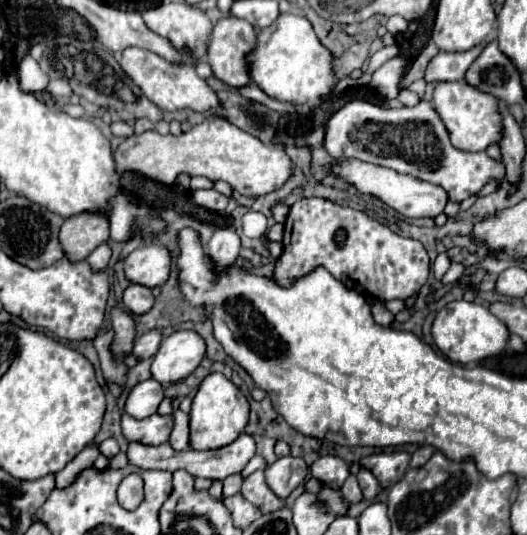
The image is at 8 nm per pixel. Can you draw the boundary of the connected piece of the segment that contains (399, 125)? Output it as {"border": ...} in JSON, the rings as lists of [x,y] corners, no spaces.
{"border":[[[351,100],[327,120],[323,146],[335,160],[357,158],[443,186],[453,202],[463,202],[477,194],[491,178],[505,178],[503,162],[495,162],[485,152],[459,152],[449,142],[443,120],[425,100],[413,108],[381,108],[365,100]]]}

